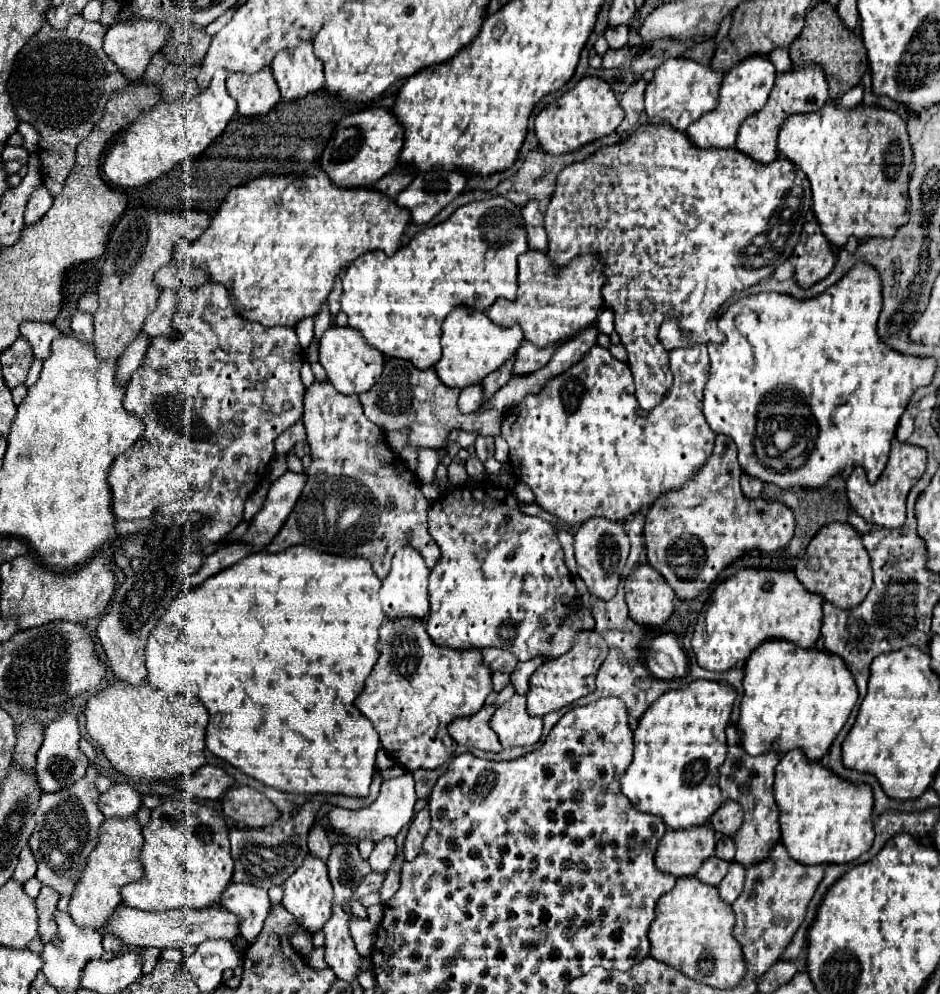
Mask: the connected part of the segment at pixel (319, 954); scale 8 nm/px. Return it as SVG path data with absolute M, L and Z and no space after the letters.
M316 948L316 950L308 956L308 964L310 964L312 968L316 968L316 970L320 970L320 968L328 968L328 964L326 964L326 956L324 956L324 948Z

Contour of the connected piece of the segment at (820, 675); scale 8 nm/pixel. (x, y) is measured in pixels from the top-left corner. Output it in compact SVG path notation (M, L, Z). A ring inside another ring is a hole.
M764 640L748 658L744 672L744 698L738 728L742 732L742 746L752 756L764 754L768 750L782 754L800 746L810 760L820 760L846 724L858 700L854 676L838 654L830 654L818 648L800 648L788 640Z

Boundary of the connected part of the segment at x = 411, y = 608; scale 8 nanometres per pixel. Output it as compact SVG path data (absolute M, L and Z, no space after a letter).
M404 546L394 554L392 570L384 578L382 590L380 590L380 600L384 604L384 612L388 618L396 618L396 616L420 616L420 618L424 618L430 612L428 574L430 574L430 570L428 570L424 558L412 546Z

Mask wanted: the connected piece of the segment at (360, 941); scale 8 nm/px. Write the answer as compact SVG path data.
M346 908L346 912L350 914L350 934L352 940L356 944L356 950L362 956L370 956L372 954L372 944L374 944L374 930L376 926L370 924L368 918L358 918L352 914L350 908Z

